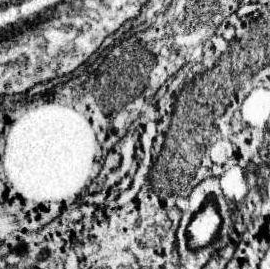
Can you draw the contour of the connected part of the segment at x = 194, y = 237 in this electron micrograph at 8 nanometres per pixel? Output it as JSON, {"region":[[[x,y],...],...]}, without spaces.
{"region":[[[209,202],[195,214],[195,218],[189,224],[189,246],[191,248],[207,246],[209,242],[213,242],[217,238],[219,226],[221,226],[221,216],[219,216],[215,204]]]}

